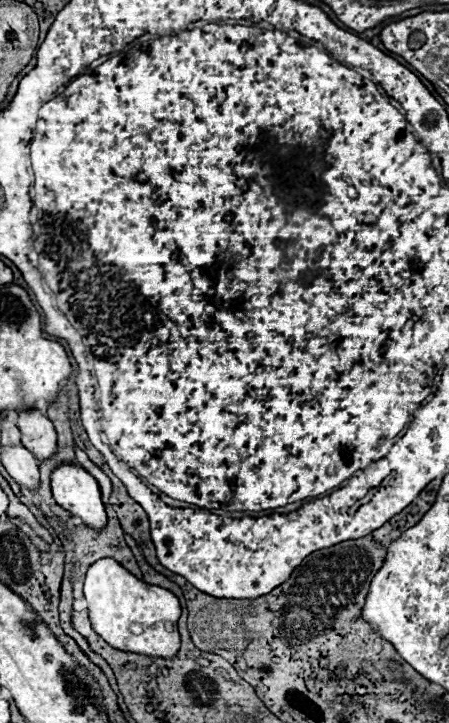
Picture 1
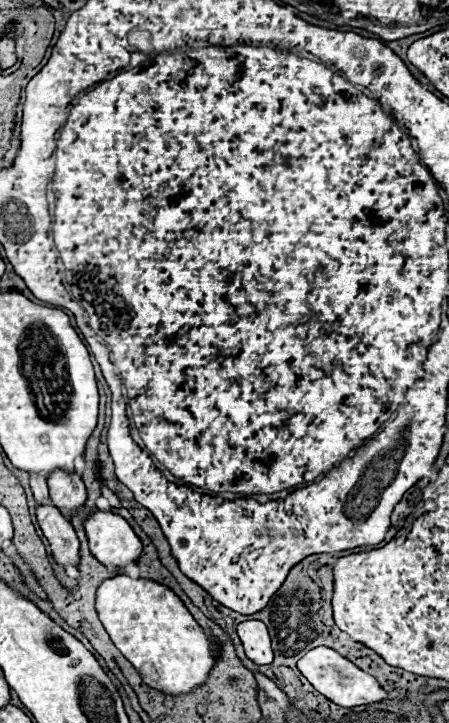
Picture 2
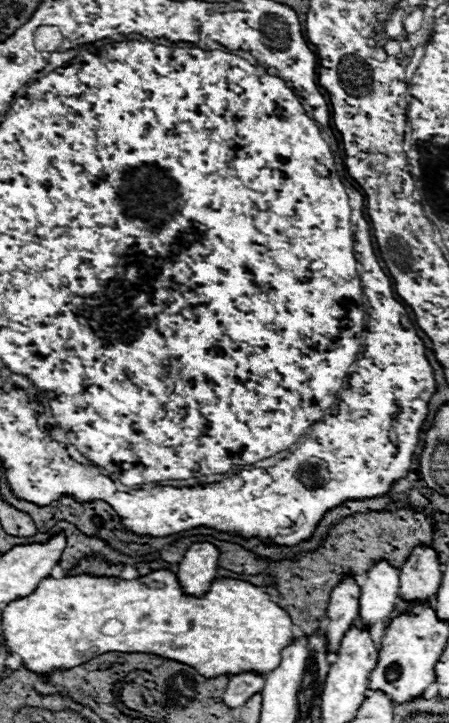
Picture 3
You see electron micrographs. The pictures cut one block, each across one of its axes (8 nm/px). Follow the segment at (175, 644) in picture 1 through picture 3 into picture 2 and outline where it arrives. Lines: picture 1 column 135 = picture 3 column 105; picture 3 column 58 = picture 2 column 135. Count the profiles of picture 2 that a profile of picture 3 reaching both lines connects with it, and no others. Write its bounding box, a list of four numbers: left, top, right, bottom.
[96,578,216,694]

